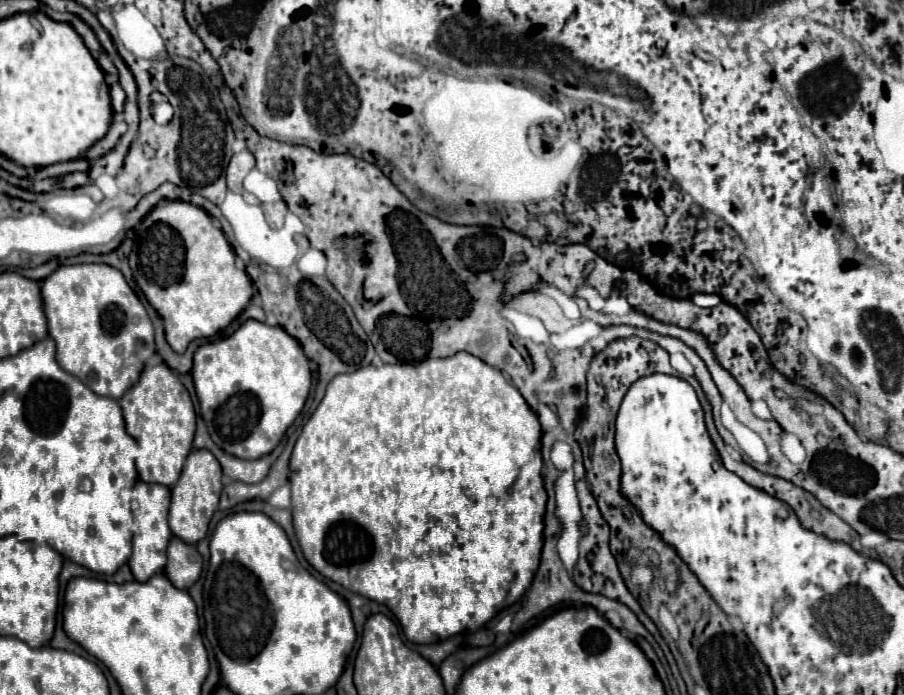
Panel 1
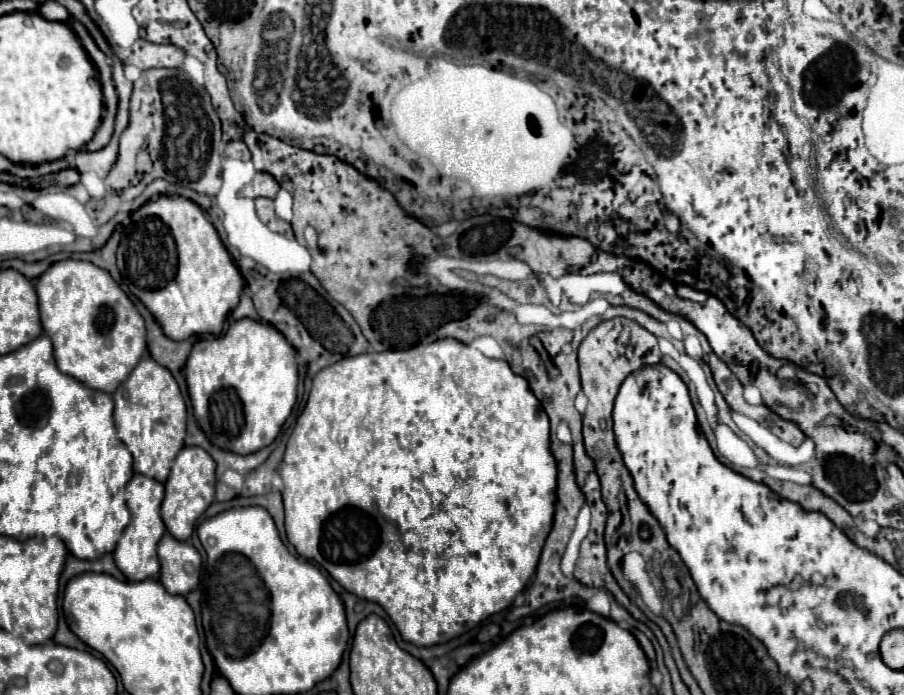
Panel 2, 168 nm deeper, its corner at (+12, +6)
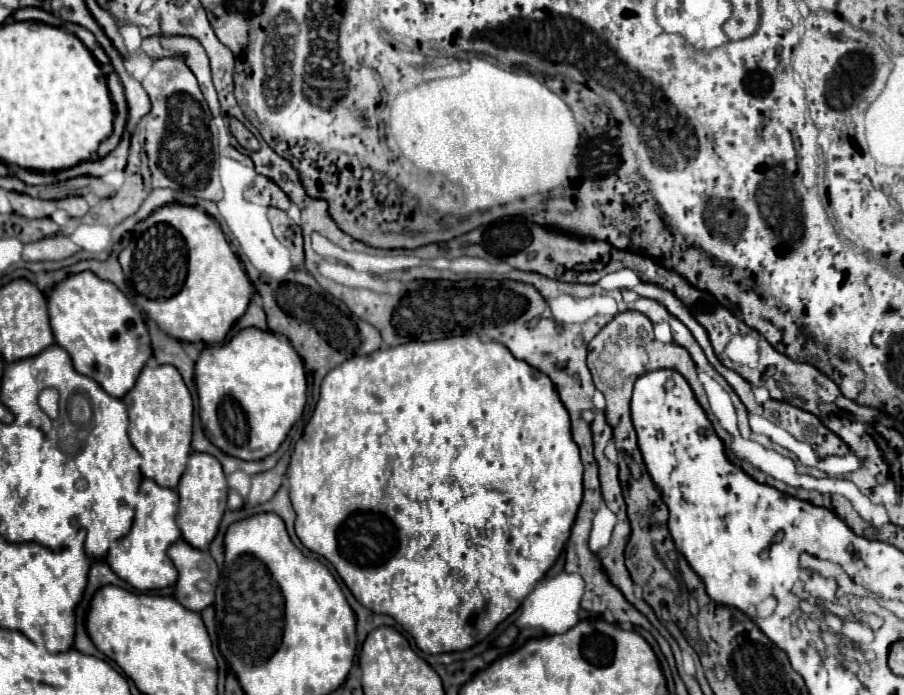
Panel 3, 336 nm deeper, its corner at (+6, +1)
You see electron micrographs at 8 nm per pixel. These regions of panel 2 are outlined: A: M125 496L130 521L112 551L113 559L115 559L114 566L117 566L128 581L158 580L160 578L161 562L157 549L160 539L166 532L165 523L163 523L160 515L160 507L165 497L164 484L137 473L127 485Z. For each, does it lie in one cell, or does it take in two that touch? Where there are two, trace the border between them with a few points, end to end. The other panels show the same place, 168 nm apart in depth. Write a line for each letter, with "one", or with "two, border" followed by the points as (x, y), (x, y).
A: one

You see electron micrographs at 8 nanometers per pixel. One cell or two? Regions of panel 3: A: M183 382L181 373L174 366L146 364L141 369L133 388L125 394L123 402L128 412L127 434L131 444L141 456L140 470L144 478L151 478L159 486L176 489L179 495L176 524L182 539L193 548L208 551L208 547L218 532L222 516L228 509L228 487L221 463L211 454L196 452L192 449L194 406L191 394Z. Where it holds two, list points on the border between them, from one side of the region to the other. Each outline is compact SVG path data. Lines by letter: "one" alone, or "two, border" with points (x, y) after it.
A: two, border (193, 450), (188, 456), (176, 488)

